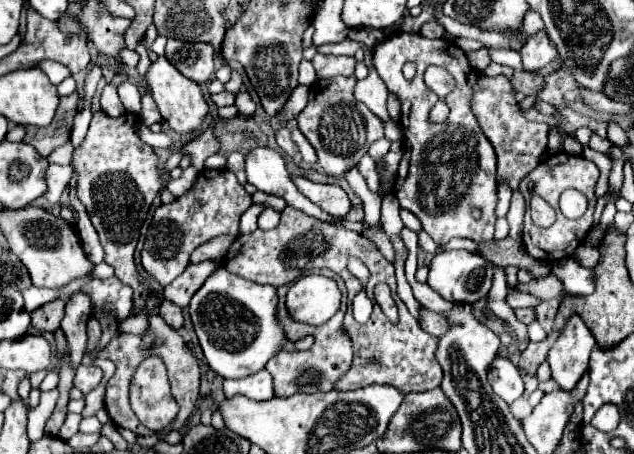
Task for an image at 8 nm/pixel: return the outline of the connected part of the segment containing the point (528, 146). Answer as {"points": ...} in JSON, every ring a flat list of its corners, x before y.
{"points":[[483,71,477,73,479,79,473,87,471,111,497,153,497,181,505,183,511,191,517,191,521,179,539,165,539,157,547,149,549,125,531,123,529,119,525,119,519,103,515,101,515,89,507,77,487,77]]}

